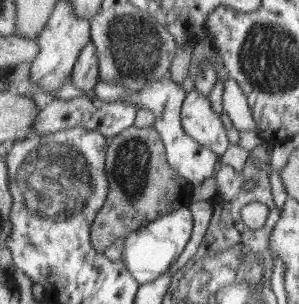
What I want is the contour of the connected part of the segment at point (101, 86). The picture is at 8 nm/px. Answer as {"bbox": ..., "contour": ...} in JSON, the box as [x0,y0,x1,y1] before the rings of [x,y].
{"bbox":[94,77,220,190],"contour":[[[102,77],[96,79],[94,85],[96,97],[102,100],[122,100],[130,102],[138,108],[149,109],[155,116],[155,124],[153,127],[162,137],[163,145],[166,147],[167,161],[172,170],[180,173],[185,181],[191,182],[192,186],[197,190],[200,186],[212,178],[216,171],[216,163],[220,161],[220,157],[214,151],[199,145],[195,139],[186,133],[181,125],[181,105],[185,98],[184,89],[180,84],[174,83],[170,77],[164,77],[160,81],[152,81],[150,85],[146,85],[144,89],[129,89],[125,84],[112,83],[112,81],[104,81]]]}

